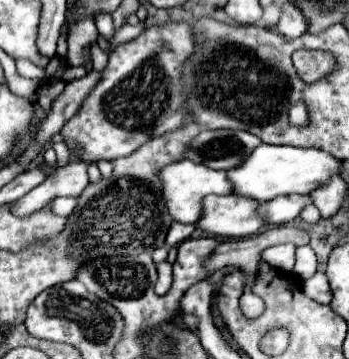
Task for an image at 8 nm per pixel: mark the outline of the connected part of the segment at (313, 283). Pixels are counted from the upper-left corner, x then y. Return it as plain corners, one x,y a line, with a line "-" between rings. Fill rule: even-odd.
319,271
313,277
309,277
307,281
303,281
303,291
307,293
307,297
311,297
323,305
329,305
331,297
333,297
325,273
319,273

